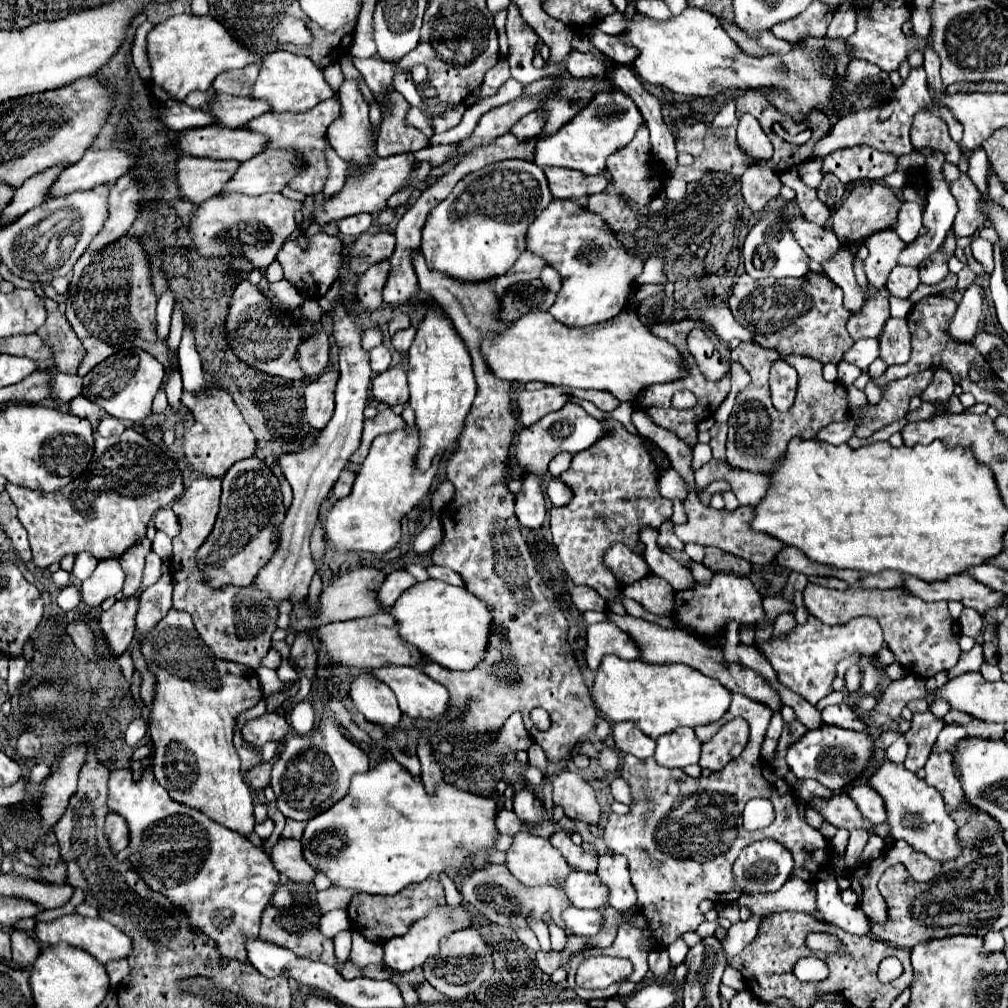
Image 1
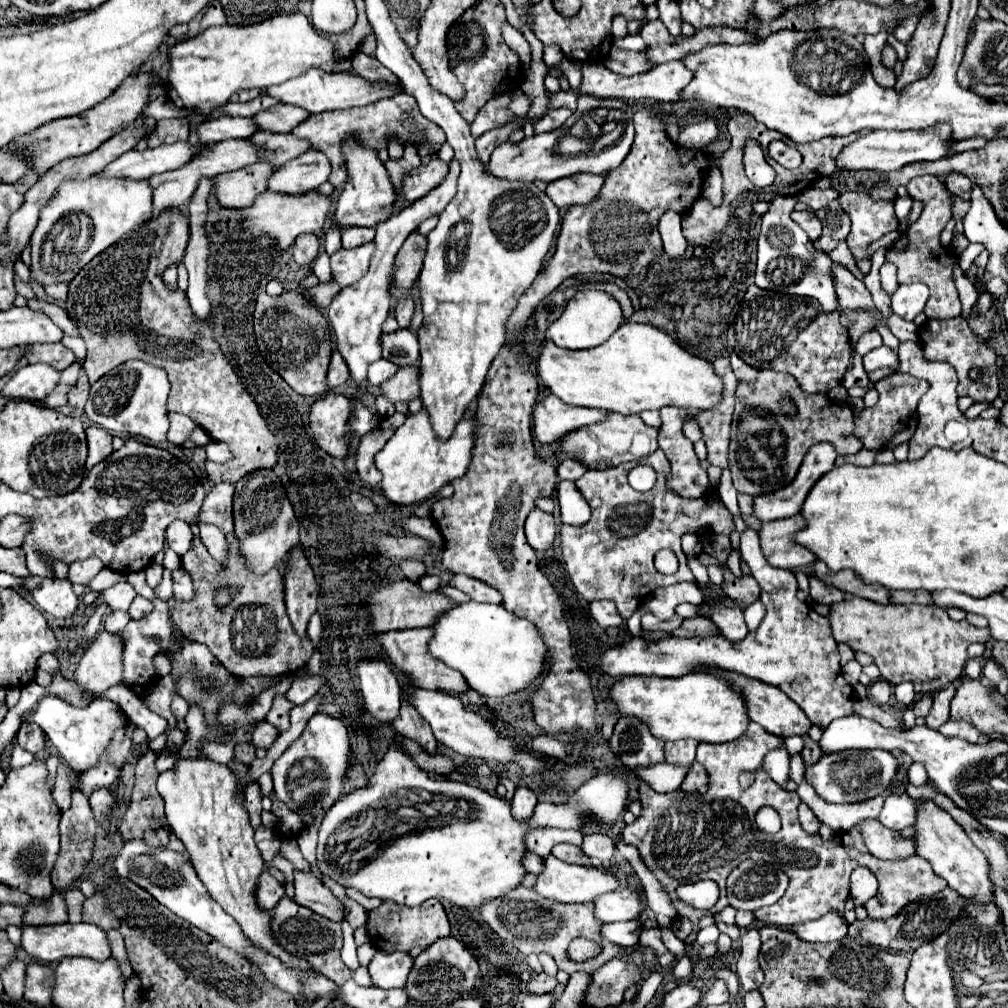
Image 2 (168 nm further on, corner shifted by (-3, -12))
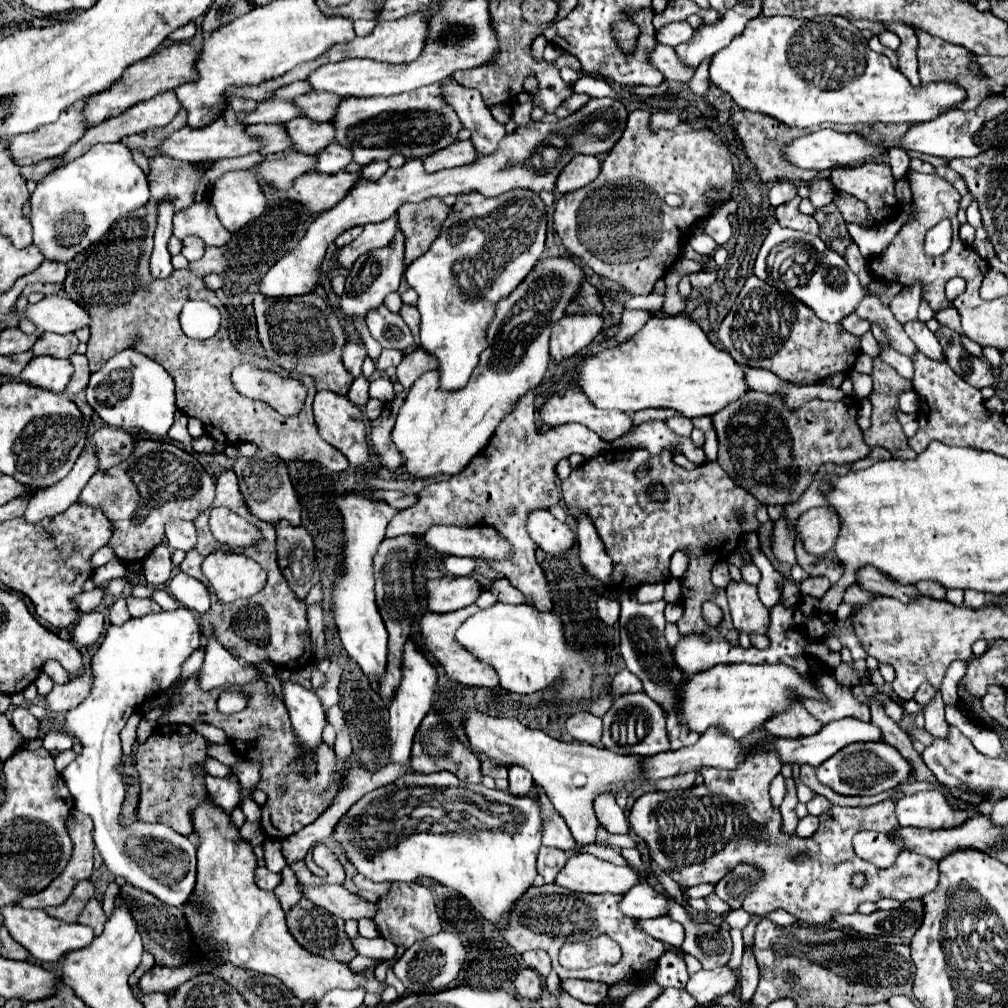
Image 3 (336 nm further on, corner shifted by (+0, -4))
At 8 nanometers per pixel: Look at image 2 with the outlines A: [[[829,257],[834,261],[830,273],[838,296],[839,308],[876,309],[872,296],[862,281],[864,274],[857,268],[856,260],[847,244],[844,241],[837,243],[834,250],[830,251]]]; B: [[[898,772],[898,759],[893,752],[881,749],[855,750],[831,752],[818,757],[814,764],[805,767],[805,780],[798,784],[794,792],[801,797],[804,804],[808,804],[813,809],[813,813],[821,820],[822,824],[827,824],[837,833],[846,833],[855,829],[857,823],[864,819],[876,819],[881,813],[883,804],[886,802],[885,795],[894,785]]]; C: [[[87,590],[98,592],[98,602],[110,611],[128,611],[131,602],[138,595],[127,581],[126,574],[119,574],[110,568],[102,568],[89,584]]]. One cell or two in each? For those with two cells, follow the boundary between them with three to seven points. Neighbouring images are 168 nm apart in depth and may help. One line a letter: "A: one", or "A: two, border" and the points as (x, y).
A: two, border (834, 262), (841, 263), (861, 279)
B: two, border (804, 781), (822, 799), (830, 803), (863, 801), (881, 794), (884, 796)
C: two, border (126, 580), (116, 581), (99, 593)

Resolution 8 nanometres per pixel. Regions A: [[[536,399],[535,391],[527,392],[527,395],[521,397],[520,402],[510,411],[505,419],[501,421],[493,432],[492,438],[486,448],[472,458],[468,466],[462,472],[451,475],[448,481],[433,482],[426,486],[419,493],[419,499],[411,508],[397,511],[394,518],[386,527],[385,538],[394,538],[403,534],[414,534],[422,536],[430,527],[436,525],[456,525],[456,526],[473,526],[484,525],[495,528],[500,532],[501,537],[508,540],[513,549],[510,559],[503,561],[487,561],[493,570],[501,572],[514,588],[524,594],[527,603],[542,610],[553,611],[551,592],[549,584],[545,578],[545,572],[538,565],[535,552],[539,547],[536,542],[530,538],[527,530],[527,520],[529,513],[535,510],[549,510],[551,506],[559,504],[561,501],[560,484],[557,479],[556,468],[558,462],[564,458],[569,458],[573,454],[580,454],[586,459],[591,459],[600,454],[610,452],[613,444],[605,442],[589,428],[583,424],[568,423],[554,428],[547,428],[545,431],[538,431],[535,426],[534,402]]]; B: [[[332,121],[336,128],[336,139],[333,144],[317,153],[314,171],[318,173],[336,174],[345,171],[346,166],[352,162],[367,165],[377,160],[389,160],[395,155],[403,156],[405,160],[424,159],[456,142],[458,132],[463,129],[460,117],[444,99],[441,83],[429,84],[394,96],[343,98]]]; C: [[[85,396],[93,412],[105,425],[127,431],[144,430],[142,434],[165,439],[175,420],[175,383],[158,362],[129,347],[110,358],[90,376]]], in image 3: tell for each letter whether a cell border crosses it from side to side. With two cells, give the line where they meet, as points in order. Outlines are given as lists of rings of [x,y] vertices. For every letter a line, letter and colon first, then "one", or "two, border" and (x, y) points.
A: one
B: two, border (335, 140), (351, 152), (353, 161)
C: one

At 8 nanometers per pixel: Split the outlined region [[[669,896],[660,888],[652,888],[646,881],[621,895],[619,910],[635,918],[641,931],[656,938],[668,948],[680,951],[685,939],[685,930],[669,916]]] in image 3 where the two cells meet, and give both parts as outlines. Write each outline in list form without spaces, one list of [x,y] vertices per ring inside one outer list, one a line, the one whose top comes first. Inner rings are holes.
[[[640,881],[621,895],[619,910],[637,921],[669,916],[669,899],[665,891]]]
[[[670,916],[639,920],[638,927],[673,950],[680,951],[684,943],[684,928]]]

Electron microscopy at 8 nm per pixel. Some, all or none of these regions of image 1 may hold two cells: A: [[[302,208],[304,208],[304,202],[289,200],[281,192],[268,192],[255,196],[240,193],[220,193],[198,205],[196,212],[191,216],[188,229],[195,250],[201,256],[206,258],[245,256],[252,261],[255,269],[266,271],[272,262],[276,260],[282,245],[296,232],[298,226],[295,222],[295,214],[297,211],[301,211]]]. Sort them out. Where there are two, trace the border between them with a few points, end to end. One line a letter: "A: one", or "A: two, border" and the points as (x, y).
A: one

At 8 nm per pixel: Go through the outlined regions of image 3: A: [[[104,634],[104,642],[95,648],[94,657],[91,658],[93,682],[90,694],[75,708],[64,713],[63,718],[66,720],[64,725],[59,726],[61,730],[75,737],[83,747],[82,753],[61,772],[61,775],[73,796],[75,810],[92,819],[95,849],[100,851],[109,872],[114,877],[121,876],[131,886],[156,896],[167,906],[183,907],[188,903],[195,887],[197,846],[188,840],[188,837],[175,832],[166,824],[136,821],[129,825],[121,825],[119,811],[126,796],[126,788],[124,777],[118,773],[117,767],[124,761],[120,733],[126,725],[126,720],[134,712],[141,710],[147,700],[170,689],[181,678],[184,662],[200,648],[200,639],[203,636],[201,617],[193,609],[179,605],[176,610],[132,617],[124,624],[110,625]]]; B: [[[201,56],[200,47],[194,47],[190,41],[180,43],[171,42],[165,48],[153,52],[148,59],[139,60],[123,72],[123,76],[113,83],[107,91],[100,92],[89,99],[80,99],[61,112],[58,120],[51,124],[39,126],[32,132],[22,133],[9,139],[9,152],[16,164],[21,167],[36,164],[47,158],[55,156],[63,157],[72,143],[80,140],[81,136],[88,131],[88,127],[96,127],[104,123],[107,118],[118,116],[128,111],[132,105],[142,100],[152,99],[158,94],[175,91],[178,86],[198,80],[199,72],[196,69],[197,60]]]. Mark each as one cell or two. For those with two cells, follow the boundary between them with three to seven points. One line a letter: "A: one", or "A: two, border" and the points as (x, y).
A: one
B: two, border (87, 99), (83, 108), (83, 116), (84, 122), (88, 126)

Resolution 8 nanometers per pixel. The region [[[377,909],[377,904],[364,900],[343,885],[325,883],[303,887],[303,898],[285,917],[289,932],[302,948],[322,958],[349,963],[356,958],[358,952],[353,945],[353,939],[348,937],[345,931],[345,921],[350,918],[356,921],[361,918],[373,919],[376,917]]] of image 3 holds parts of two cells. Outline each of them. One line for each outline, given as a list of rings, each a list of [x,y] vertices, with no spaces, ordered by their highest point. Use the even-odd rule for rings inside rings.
[[[325,883],[319,886],[305,886],[303,887],[303,897],[344,921],[348,921],[350,918],[356,921],[361,918],[373,919],[376,917],[378,909],[377,904],[364,900],[343,885]]]
[[[301,898],[285,917],[289,932],[294,936],[296,942],[308,952],[344,963],[349,963],[358,955],[353,945],[353,939],[348,937],[348,933],[345,931],[345,921],[324,911],[323,908],[315,906],[308,898]]]

